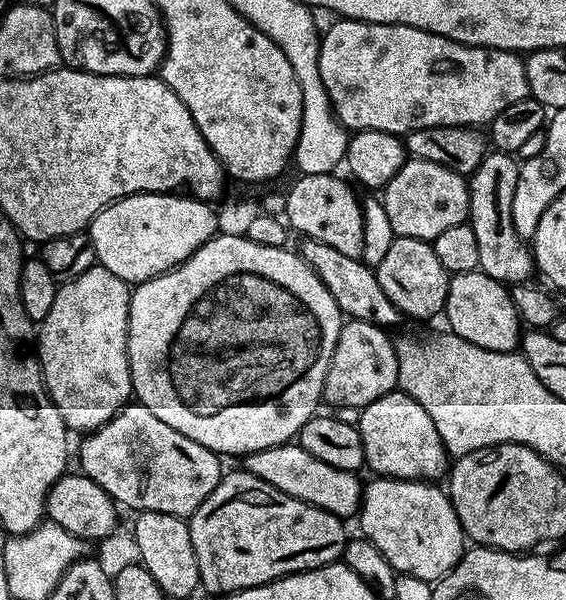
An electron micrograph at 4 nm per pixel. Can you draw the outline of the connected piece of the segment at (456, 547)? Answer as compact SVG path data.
M375 476L370 480L372 482L368 481L363 487L363 502L357 515L357 523L359 522L360 528L363 529L360 530L362 537L369 539L377 548L377 552L381 552L381 556L385 556L385 560L389 560L391 567L398 573L417 576L417 580L432 584L438 582L458 564L465 553L465 535L446 489L439 487L438 490L435 487L438 485L431 480L414 482L382 476Z

